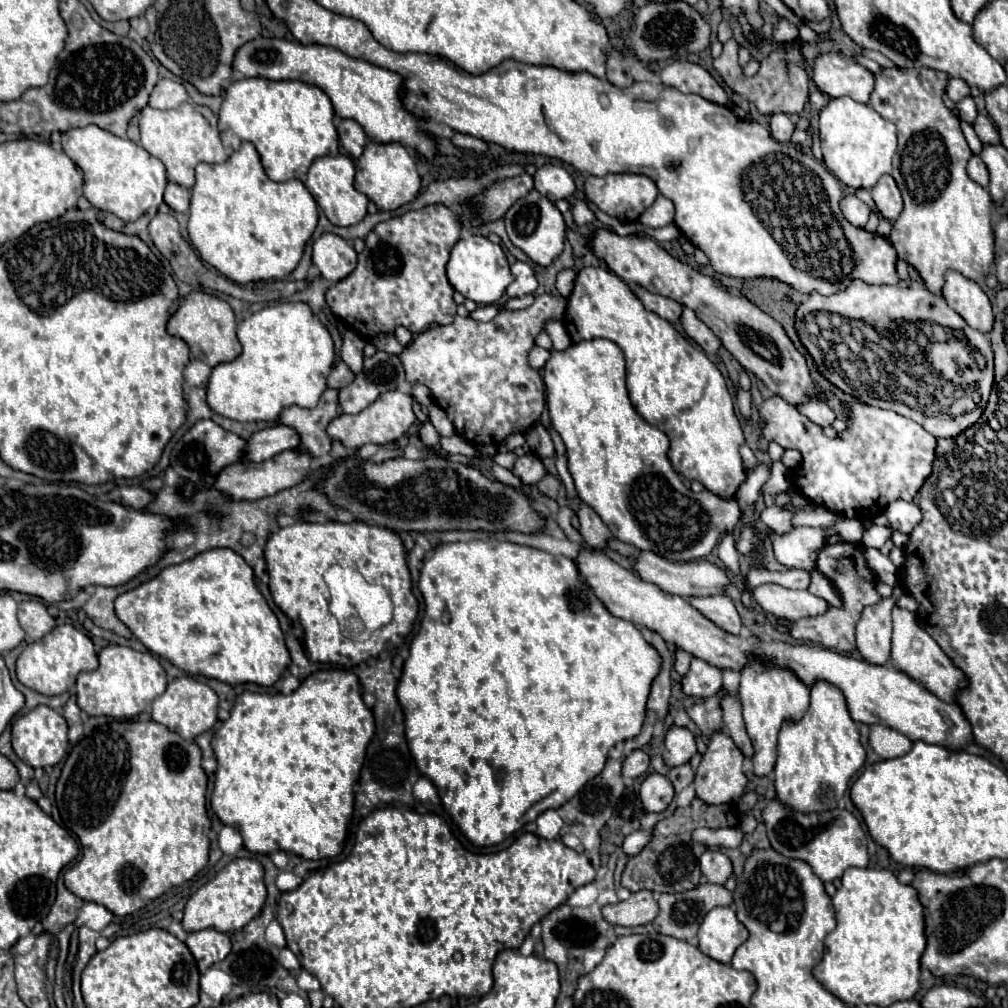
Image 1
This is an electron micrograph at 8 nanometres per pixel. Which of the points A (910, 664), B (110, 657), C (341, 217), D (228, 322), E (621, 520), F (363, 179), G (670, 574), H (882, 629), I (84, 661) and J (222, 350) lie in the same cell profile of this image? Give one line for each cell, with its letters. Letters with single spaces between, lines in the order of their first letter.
A
B
C
D J
E
F
G
H
I

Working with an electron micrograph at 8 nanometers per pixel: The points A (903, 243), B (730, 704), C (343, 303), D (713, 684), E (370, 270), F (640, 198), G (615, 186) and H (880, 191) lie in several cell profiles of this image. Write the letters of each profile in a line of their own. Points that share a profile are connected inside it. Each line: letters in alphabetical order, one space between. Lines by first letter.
A
B
C E
D
F G
H

